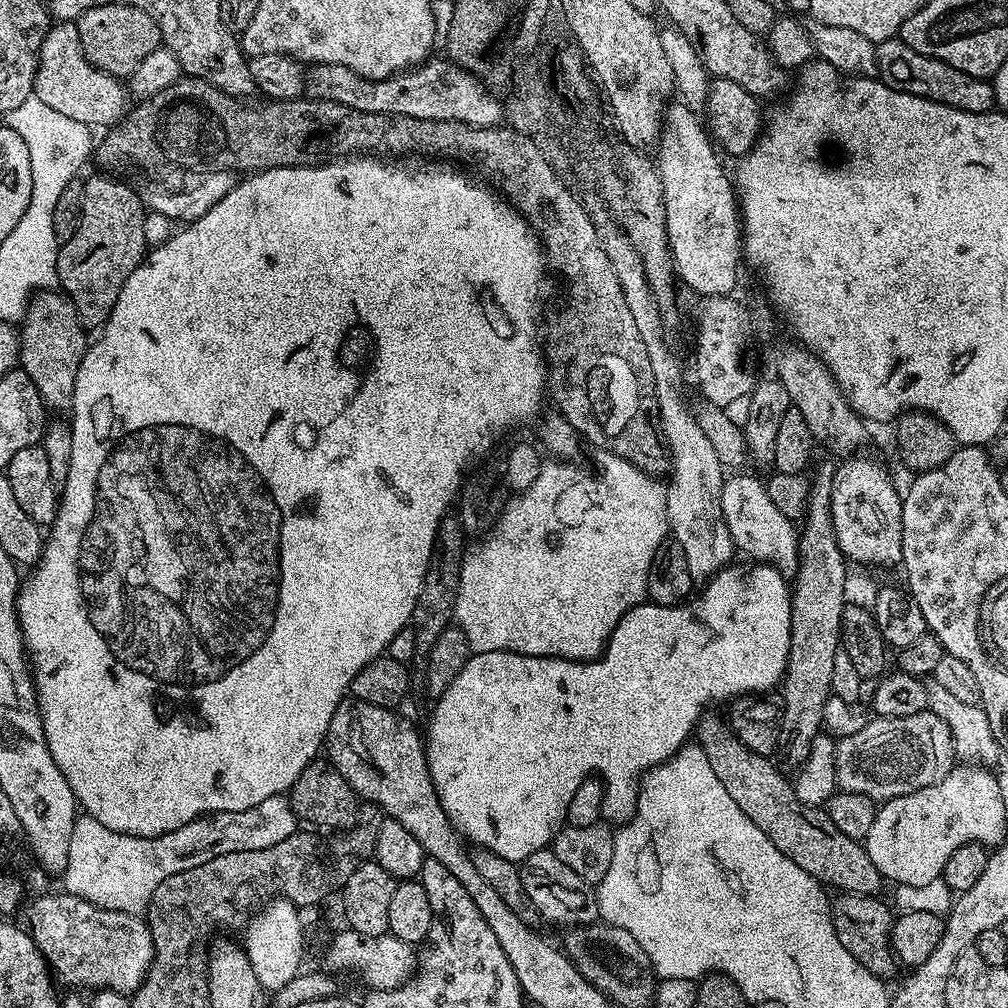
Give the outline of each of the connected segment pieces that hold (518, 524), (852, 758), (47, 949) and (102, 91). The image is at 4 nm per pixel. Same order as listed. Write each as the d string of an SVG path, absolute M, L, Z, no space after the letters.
M611 454L603 457L597 472L587 472L584 468L572 464L576 462L548 462L540 469L538 478L529 488L513 495L504 505L504 510L495 524L488 529L479 542L467 549L460 567L458 594L456 595L455 627L466 634L466 642L473 653L478 652L513 652L523 656L549 656L563 660L595 660L608 646L614 626L634 606L645 603L648 594L648 571L654 558L654 550L662 541L669 539L668 515L666 514L666 488L657 477L635 468L630 462Z
M927 711L906 714L906 718L876 716L862 730L836 740L834 784L839 791L866 794L883 802L914 794L938 782L953 767L952 735L938 714Z
M59 895L38 897L28 908L26 923L51 969L68 986L121 994L137 992L154 958L154 942L147 923L131 912L106 910L77 896Z
M60 22L49 27L36 61L36 81L32 90L35 99L46 102L46 106L58 110L58 114L66 114L66 118L74 118L74 122L82 122L89 126L97 126L96 124L115 126L121 123L129 107L128 100L130 101L125 85L117 77L99 72L86 58L86 54L82 54L82 42L78 39L78 30L72 22Z

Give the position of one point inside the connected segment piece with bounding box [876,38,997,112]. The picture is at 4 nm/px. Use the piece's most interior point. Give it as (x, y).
(899, 66)

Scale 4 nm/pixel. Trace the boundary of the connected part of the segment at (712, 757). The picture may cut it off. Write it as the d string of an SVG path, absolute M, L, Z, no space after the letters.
M711 715L701 716L700 723L696 725L695 735L710 766L714 766L714 774L718 774L722 786L726 786L726 794L730 794L730 798L738 802L742 814L746 814L746 818L750 818L750 822L754 822L754 826L758 826L758 830L762 830L766 838L770 838L770 842L774 842L774 846L778 846L778 850L782 850L782 854L790 858L790 862L798 863L802 870L806 870L820 883L830 888L840 888L836 890L848 894L877 895L880 884L882 885L882 877L874 862L870 861L870 854L863 843L854 838L846 838L846 834L842 834L842 830L838 830L834 822L830 822L827 811L820 809L819 812L818 809L811 808L816 806L800 799L797 789L793 785L791 788L784 781L783 774L771 764L773 761L769 757L759 756L745 748L725 721L723 724L718 717Z

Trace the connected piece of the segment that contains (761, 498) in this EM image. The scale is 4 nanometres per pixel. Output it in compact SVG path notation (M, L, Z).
M732 476L725 479L720 490L720 505L722 506L722 518L726 522L726 530L730 530L730 538L737 553L745 552L747 559L752 562L769 564L771 568L777 568L785 574L795 573L800 561L800 538L797 525L774 502L770 502L770 496L763 479L756 476Z

